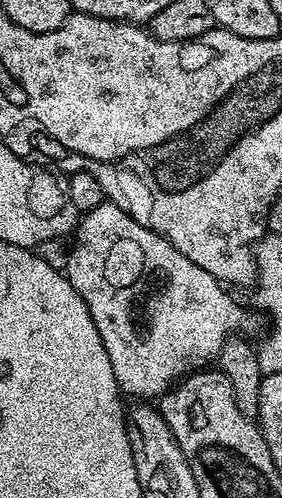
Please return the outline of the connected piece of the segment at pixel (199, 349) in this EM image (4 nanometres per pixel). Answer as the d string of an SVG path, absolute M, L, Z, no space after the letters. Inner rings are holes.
M105 202L99 204L94 210L83 213L82 219L75 229L75 236L76 241L72 244L72 253L68 256L66 275L70 286L74 286L74 290L78 290L78 294L82 298L82 302L86 302L86 310L90 310L90 318L94 322L94 326L98 326L98 334L102 338L102 346L106 346L106 354L110 354L110 366L114 366L114 378L125 397L159 397L177 382L183 380L185 376L207 369L211 365L208 363L211 360L213 363L219 357L225 342L233 334L241 331L239 328L244 324L244 308L238 301L232 300L231 294L228 293L231 291L226 290L225 285L214 278L214 274L206 274L206 270L202 270L202 266L194 266L194 262L190 262L190 258L186 258L186 254L182 254L182 250L175 248L169 240L162 238L154 230L143 228L138 222L134 222L134 218L130 218L130 214L123 212L117 204Z

